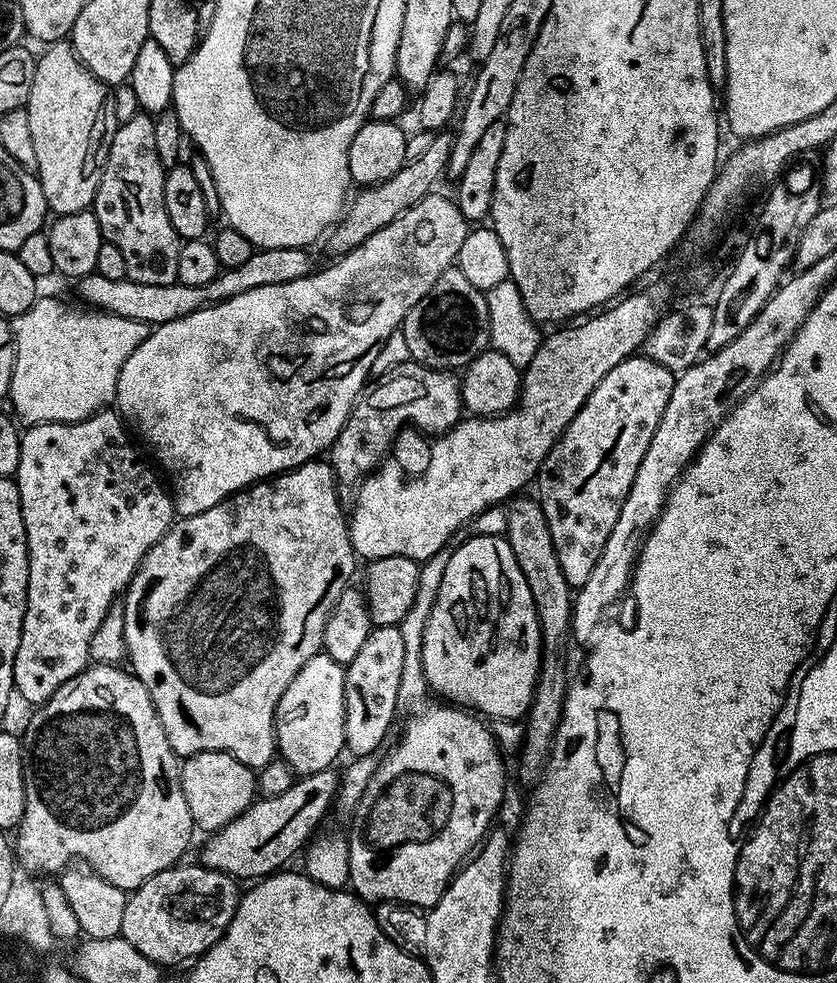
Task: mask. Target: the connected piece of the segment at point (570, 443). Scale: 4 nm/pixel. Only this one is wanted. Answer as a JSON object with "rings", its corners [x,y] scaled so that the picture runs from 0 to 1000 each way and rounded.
{"rings":[[[768,360],[738,368],[738,372],[710,393],[705,405],[700,405],[695,417],[686,421],[686,429],[676,433],[645,475],[643,512],[657,535],[667,576],[671,576],[671,584],[676,584],[676,592],[685,600],[705,588],[705,580],[710,580],[710,572],[714,572],[719,555],[724,555],[724,547],[729,547],[729,539],[734,539],[734,531],[738,531],[738,519],[743,519],[743,511],[748,511],[748,503],[753,503],[753,494],[757,494],[757,482],[762,482],[762,474],[772,463],[772,454],[777,454],[777,446],[781,446],[781,437],[786,437],[786,429],[791,429],[808,384],[809,379]]]}

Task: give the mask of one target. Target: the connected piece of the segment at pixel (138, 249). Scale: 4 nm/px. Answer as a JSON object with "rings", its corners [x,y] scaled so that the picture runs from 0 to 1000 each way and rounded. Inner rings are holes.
{"rings":[[[177,116],[158,118],[134,137],[134,148],[117,185],[112,215],[125,245],[135,247],[149,262],[148,280],[179,291],[211,288],[214,238],[203,230],[196,200],[197,170],[184,146],[185,121]]]}

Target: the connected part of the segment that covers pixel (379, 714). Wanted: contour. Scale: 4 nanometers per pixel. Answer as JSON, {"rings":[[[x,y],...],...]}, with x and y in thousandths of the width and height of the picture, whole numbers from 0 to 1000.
{"rings":[[[474,636],[446,638],[443,645],[432,653],[423,673],[411,681],[411,760],[422,770],[442,769],[453,766],[454,756],[468,741],[468,731],[476,728],[476,693],[480,687],[480,645]]]}

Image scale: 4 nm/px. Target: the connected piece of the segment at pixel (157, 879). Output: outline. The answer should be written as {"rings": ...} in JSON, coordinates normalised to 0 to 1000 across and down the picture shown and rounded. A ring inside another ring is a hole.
{"rings":[[[238,877],[211,878],[204,883],[194,885],[184,889],[170,901],[165,901],[155,908],[151,918],[151,926],[146,930],[146,946],[143,951],[165,970],[174,970],[189,982],[215,981],[219,977],[223,979],[233,978],[235,973],[240,973],[256,958],[260,958],[268,952],[269,946],[275,942],[280,934],[280,926],[284,922],[289,910],[288,904],[278,892],[271,891],[269,887],[262,887],[254,883],[245,883]]]}

